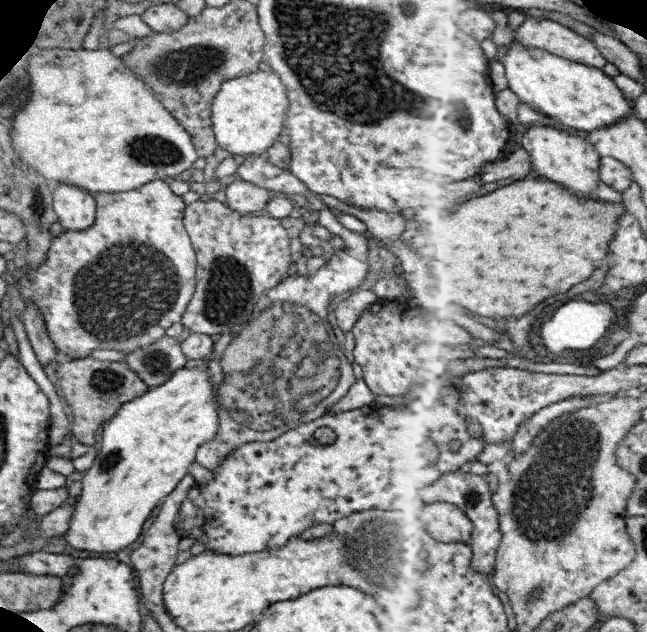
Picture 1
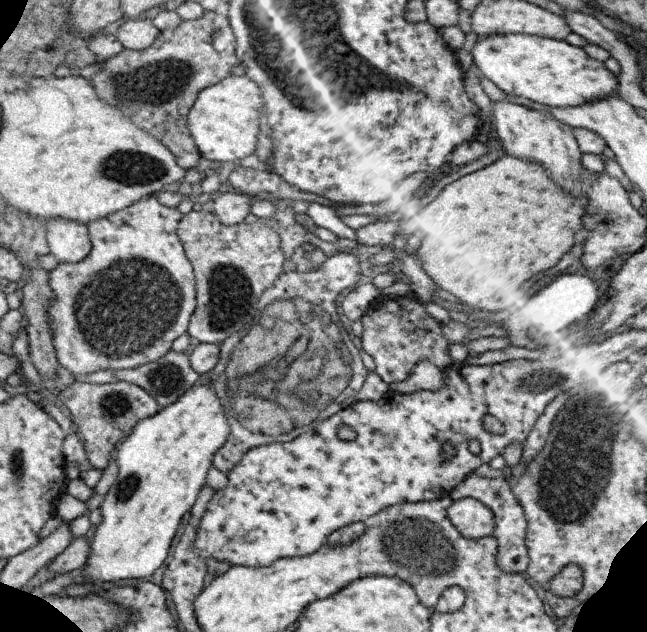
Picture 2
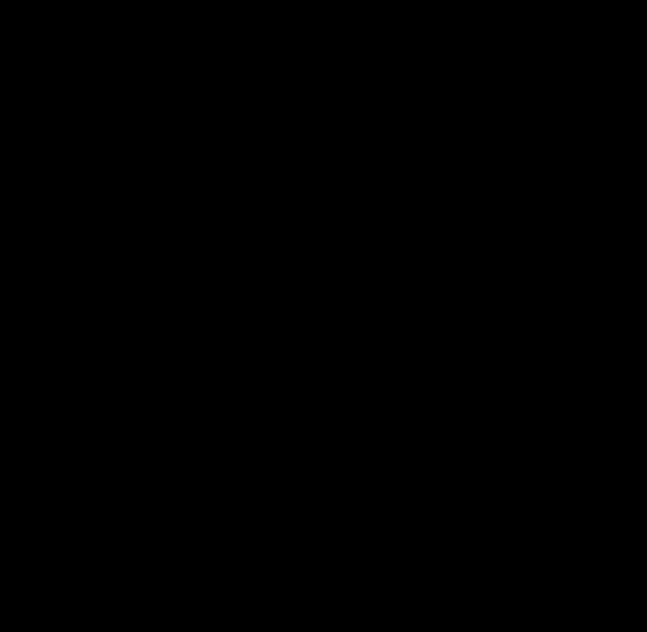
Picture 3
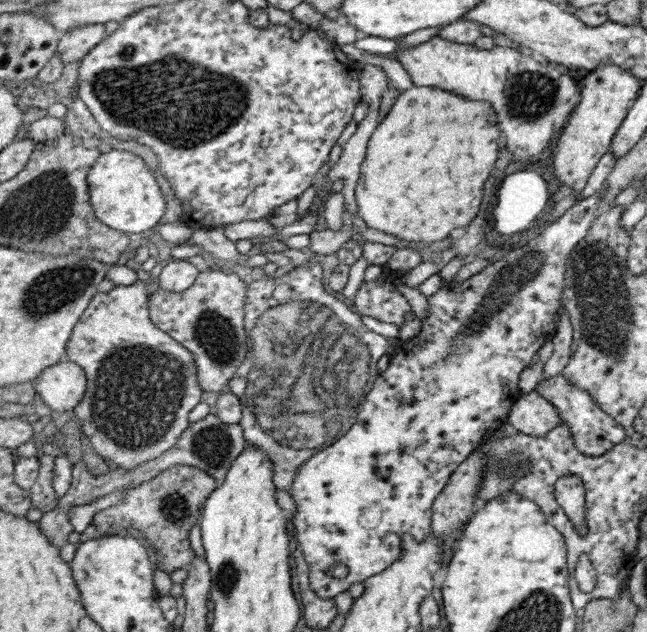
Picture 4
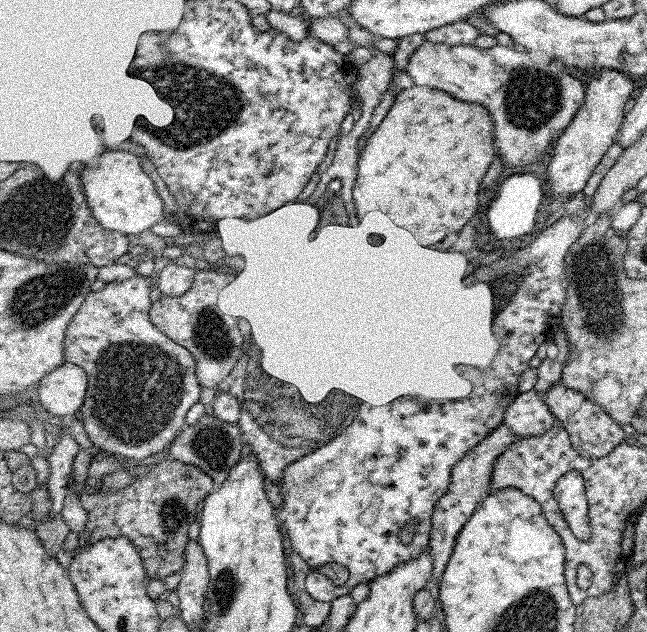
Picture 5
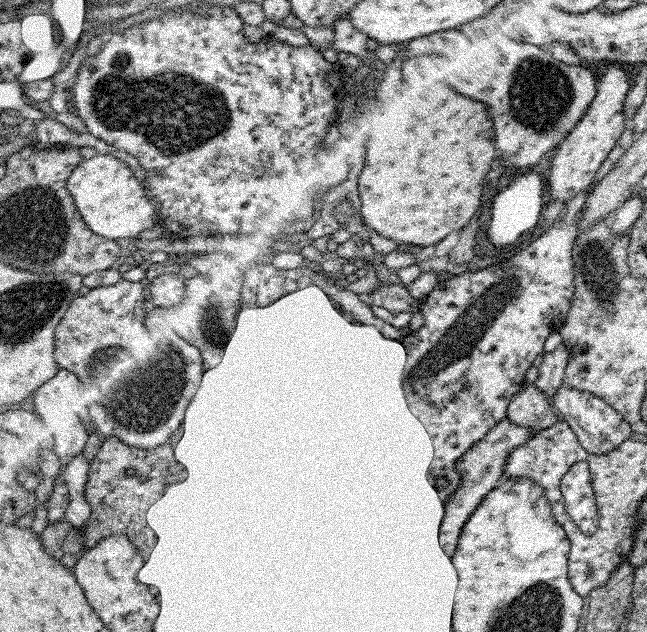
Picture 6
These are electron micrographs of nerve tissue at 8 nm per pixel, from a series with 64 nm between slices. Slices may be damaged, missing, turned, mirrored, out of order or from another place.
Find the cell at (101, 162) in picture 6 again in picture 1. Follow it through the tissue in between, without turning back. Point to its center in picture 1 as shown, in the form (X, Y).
(250, 114)

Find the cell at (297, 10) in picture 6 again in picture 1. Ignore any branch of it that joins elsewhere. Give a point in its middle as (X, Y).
(561, 41)

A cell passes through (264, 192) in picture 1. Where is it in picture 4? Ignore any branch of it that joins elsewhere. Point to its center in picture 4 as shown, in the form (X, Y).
(178, 276)

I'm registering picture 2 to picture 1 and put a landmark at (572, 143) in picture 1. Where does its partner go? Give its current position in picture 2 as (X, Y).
(546, 118)

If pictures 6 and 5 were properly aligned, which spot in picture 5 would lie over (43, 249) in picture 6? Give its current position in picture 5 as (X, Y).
(50, 243)

